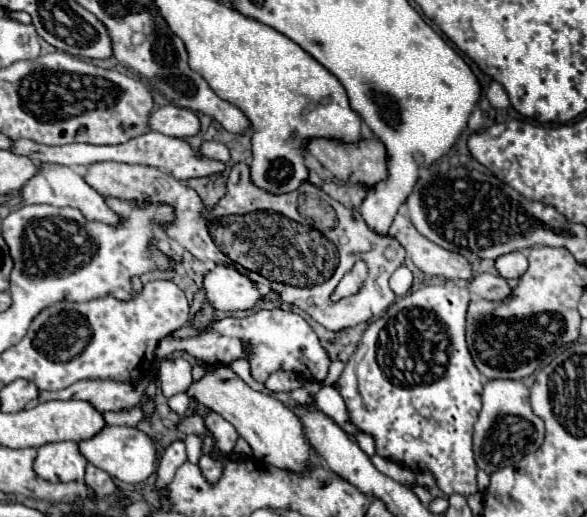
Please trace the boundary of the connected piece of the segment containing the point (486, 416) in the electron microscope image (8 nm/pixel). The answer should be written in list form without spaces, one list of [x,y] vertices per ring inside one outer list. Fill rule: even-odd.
[[[489,380],[483,388],[483,410],[473,430],[473,452],[477,466],[493,474],[515,460],[521,460],[529,450],[535,452],[543,444],[543,420],[533,416],[529,390],[521,380]]]

